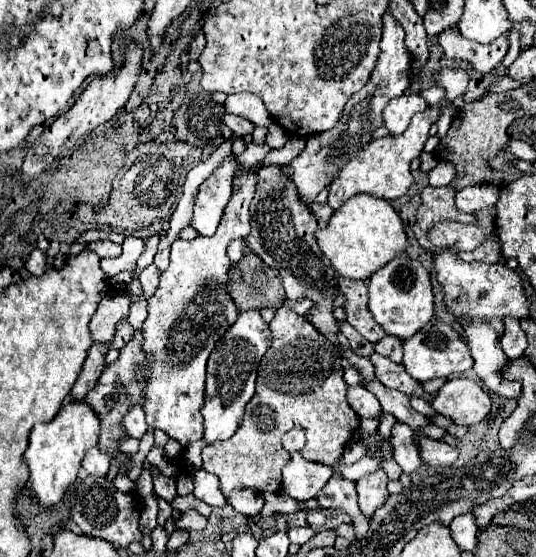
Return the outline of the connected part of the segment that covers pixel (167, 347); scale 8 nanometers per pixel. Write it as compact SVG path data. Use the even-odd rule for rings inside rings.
M256 174L242 176L232 182L232 196L214 236L198 236L190 242L178 240L172 244L170 266L162 272L160 286L148 300L148 318L142 326L142 348L150 362L148 386L144 388L146 424L150 428L164 430L182 446L200 440L204 434L204 416L200 414L200 406L204 406L206 360L216 342L240 314L226 290L228 272L232 268L226 246L230 240L246 236L250 230L254 184Z

